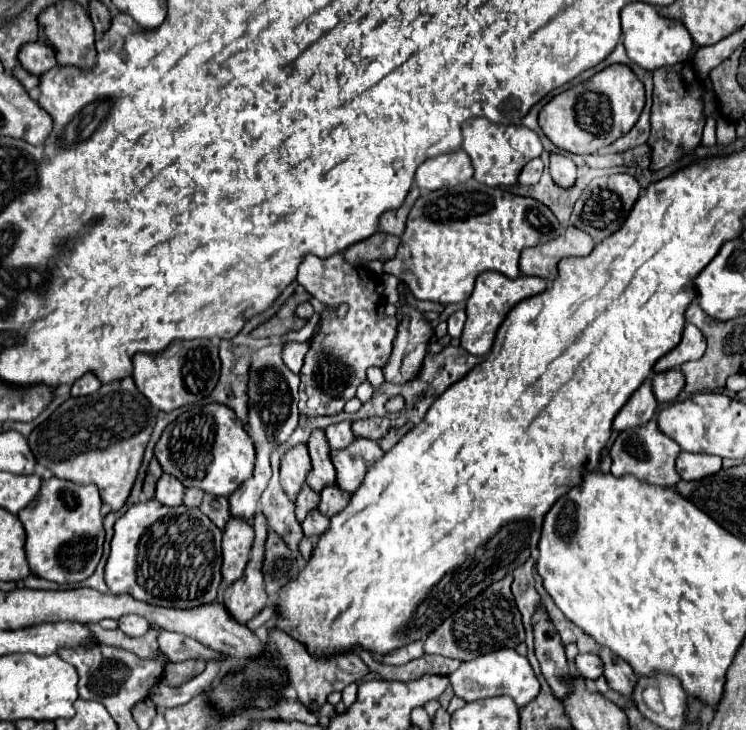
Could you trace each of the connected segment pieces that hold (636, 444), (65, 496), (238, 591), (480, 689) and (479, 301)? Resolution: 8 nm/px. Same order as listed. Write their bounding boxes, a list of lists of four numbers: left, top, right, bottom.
[[610,419,680,487],[18,477,104,583],[224,513,268,625],[448,649,540,707],[460,271,548,355]]

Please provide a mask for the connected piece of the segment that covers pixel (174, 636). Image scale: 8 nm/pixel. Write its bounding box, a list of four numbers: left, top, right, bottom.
[158,631,220,661]

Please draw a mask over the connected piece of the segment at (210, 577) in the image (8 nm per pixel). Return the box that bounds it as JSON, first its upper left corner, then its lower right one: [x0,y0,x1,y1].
[106,499,222,609]

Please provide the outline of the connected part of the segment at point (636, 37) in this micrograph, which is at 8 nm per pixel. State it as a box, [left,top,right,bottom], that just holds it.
[622,3,692,69]

